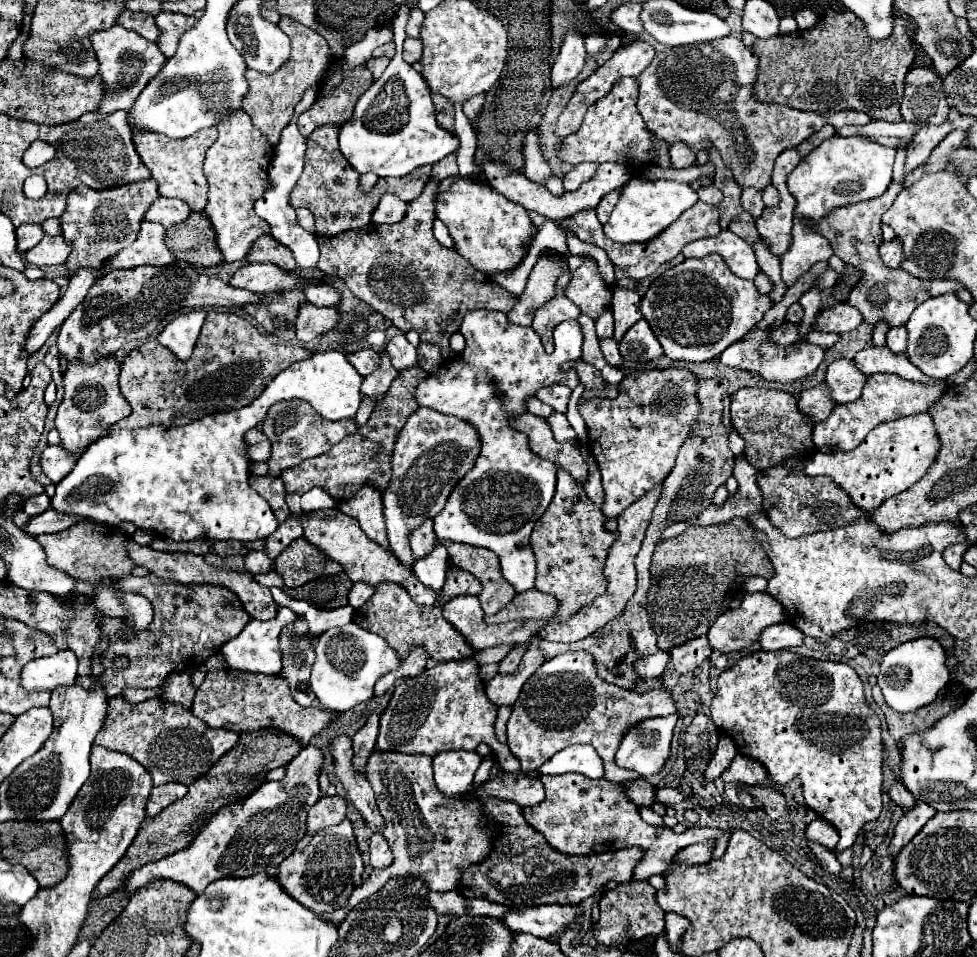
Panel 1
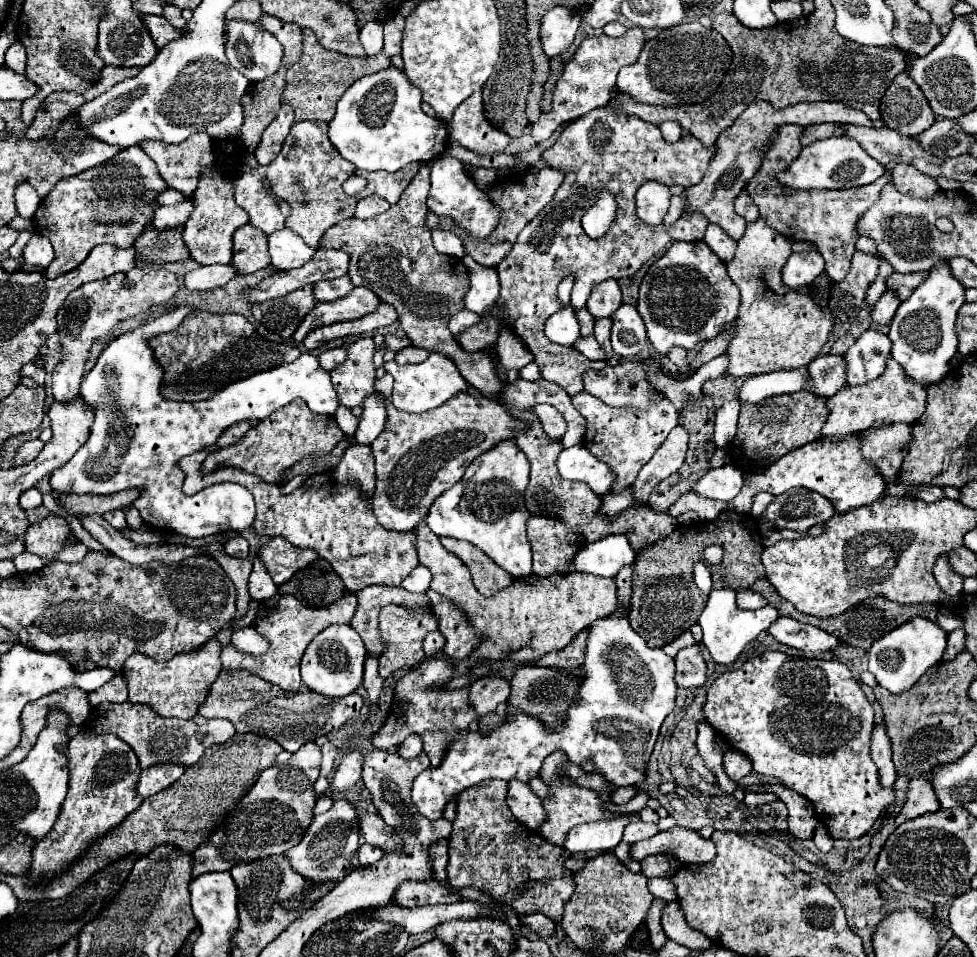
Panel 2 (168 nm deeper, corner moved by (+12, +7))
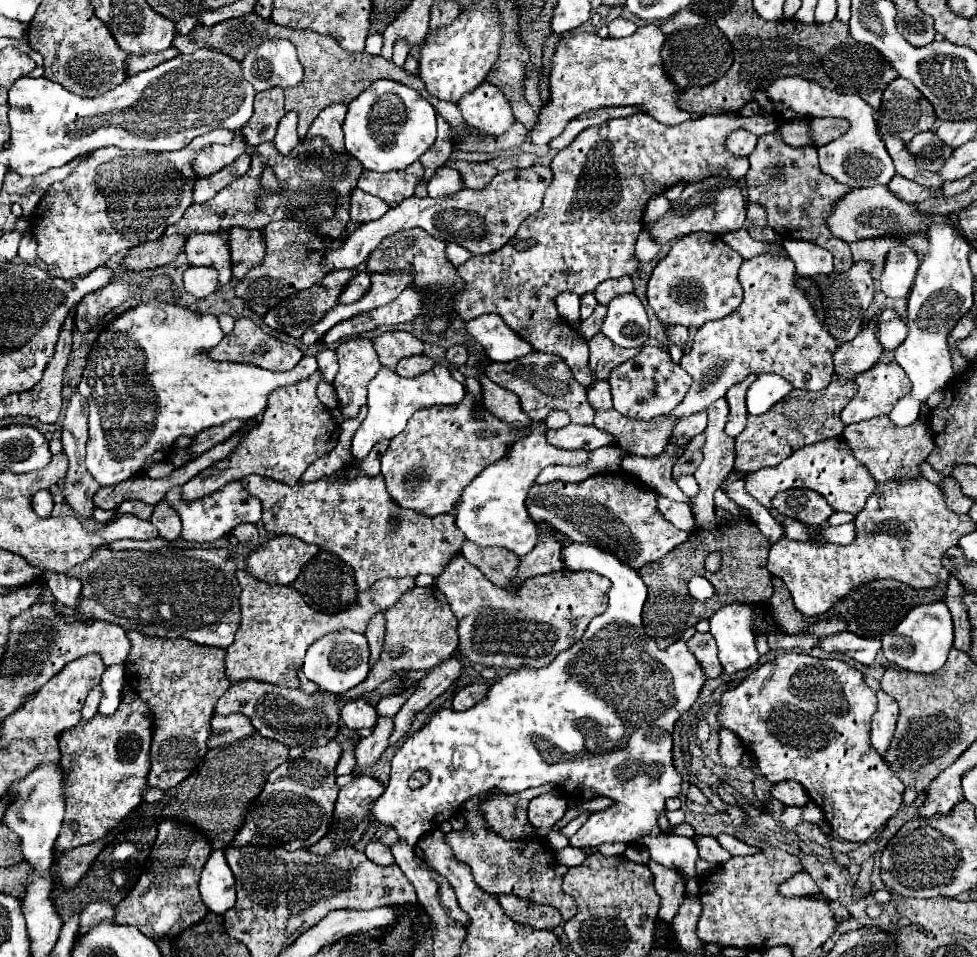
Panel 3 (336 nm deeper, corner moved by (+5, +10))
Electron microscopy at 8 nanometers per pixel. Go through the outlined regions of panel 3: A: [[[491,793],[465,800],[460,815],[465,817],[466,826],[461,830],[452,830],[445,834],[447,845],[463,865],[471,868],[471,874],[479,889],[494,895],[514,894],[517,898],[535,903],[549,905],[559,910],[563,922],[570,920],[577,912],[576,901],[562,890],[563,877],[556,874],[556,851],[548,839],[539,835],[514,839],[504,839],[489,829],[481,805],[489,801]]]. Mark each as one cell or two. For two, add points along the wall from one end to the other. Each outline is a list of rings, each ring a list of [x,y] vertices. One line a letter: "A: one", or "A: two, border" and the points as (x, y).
A: one

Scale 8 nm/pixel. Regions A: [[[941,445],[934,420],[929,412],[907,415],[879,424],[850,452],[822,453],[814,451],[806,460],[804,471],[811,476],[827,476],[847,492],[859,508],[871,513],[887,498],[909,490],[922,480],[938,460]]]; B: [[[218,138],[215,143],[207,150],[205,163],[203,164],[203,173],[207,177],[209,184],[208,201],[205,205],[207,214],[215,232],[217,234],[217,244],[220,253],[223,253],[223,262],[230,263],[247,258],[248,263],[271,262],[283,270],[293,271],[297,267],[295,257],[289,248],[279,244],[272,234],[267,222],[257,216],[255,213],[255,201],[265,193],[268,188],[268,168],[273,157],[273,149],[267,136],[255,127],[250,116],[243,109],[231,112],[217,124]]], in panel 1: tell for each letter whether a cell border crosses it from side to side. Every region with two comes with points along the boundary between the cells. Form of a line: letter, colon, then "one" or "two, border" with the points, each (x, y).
A: one
B: two, border (269, 233), (261, 235), (255, 241), (246, 257)

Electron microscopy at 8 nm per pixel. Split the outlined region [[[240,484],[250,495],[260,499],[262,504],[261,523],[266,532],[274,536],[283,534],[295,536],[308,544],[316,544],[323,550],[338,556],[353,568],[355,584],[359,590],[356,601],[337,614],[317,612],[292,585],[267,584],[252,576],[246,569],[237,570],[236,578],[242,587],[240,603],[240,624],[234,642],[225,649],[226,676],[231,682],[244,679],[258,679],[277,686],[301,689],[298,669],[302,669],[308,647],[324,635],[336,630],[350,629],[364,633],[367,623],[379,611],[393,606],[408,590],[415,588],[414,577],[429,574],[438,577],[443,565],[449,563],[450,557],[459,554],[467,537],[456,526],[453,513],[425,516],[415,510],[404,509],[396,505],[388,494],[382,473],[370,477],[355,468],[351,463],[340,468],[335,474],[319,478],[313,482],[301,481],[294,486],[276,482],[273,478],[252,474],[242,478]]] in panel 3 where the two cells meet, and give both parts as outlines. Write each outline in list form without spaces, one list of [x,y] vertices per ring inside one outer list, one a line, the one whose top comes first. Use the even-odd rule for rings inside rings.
[[[347,463],[335,474],[313,482],[301,481],[294,486],[287,486],[259,474],[242,478],[240,484],[250,495],[260,499],[261,523],[266,532],[274,536],[295,536],[338,556],[342,562],[353,568],[355,584],[359,591],[369,590],[374,582],[384,578],[415,577],[421,574],[438,577],[443,565],[449,563],[454,554],[459,554],[463,542],[467,541],[467,537],[456,526],[452,512],[430,517],[417,514],[415,510],[404,509],[396,505],[388,494],[382,473],[370,477],[351,463]]]
[[[246,569],[237,570],[236,578],[242,587],[241,620],[234,642],[225,649],[226,676],[231,682],[258,679],[292,689],[302,687],[298,669],[302,669],[306,651],[312,643],[336,630],[364,633],[375,613],[387,610],[408,590],[415,588],[414,577],[380,579],[369,590],[359,591],[356,601],[345,610],[328,614],[309,606],[292,585],[267,584]]]

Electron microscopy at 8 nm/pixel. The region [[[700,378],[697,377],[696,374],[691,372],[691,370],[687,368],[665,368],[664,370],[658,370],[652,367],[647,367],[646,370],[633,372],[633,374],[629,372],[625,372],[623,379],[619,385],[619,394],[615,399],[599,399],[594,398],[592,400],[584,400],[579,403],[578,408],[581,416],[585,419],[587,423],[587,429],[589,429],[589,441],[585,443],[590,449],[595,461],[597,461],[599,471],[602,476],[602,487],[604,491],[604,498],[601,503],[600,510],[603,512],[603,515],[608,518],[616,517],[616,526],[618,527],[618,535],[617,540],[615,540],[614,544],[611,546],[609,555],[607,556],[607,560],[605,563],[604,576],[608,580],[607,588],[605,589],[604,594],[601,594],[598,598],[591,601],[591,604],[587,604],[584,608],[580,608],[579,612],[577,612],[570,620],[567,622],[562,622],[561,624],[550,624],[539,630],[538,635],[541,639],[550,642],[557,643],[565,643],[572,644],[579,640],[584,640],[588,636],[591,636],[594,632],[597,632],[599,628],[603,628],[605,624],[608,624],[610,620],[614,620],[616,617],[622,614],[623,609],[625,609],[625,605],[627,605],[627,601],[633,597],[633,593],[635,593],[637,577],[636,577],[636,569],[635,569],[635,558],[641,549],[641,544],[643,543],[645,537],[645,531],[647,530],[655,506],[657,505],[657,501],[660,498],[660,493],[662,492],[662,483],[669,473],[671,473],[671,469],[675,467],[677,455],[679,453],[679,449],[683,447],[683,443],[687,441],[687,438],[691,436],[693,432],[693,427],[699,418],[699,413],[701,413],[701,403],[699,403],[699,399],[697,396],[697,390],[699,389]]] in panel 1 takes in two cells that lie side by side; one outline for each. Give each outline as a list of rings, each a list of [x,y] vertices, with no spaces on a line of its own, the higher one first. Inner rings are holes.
[[[647,367],[646,370],[633,372],[625,372],[623,379],[619,385],[619,394],[615,399],[599,399],[594,398],[592,400],[584,400],[579,403],[578,408],[581,416],[585,419],[587,423],[587,429],[589,429],[589,441],[585,443],[590,449],[595,461],[597,461],[599,471],[602,476],[602,487],[604,491],[604,498],[601,503],[600,510],[603,515],[608,518],[618,517],[623,514],[627,508],[631,507],[636,500],[642,499],[646,496],[647,492],[651,492],[657,485],[662,485],[663,480],[669,476],[671,469],[675,467],[677,455],[679,449],[683,447],[683,443],[687,441],[687,438],[691,436],[693,432],[693,427],[699,418],[699,413],[701,413],[701,403],[697,396],[697,390],[699,389],[700,378],[696,374],[691,372],[687,368],[665,368],[664,370],[658,370],[652,367]]]
[[[657,485],[651,492],[647,492],[642,499],[636,500],[631,507],[627,508],[623,514],[616,517],[616,526],[618,527],[617,540],[611,546],[609,555],[605,563],[604,576],[608,580],[607,588],[604,594],[591,601],[584,608],[580,608],[570,620],[561,624],[550,624],[539,630],[538,635],[541,639],[550,642],[572,644],[579,640],[584,640],[597,632],[599,628],[603,628],[610,620],[622,614],[627,601],[633,597],[635,593],[637,577],[635,569],[635,558],[641,549],[647,530],[657,501],[662,492],[662,485]]]

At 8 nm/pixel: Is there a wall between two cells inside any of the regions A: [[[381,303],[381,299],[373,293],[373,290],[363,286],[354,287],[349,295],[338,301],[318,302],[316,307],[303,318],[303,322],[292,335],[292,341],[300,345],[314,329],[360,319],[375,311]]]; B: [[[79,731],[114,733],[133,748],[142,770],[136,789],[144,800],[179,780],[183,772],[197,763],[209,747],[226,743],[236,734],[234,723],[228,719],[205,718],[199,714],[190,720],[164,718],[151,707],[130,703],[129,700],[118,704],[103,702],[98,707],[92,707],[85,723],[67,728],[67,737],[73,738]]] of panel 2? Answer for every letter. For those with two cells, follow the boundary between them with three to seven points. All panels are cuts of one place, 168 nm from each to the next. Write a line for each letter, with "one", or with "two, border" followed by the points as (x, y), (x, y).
A: one
B: two, border (188, 767), (180, 761), (157, 761), (142, 770)

